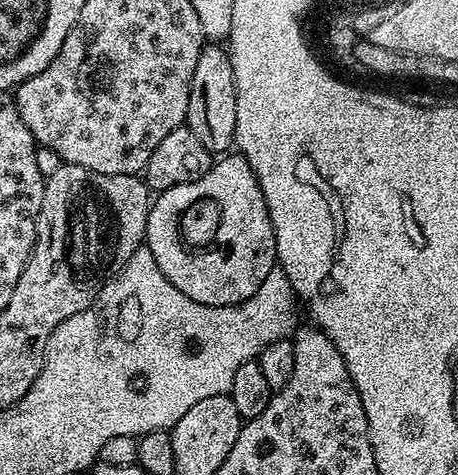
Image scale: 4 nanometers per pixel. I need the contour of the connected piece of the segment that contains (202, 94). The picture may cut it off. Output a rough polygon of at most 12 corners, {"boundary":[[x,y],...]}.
{"boundary":[[209,42],[185,124],[214,154],[235,144],[235,74]]}

